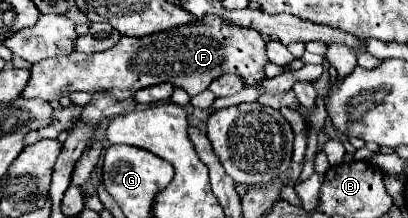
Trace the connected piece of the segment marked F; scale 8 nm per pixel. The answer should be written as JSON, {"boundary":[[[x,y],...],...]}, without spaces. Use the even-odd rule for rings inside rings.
{"boundary":[[[200,16],[192,24],[182,24],[164,32],[154,32],[144,38],[120,36],[120,40],[104,52],[84,56],[72,52],[68,56],[56,56],[42,60],[32,66],[32,76],[28,80],[24,98],[60,100],[62,96],[82,90],[82,92],[108,92],[116,98],[132,98],[138,90],[170,82],[176,88],[186,90],[190,96],[204,92],[212,80],[224,74],[236,74],[246,86],[258,86],[266,80],[264,66],[268,64],[264,38],[252,28],[240,28],[226,22],[220,16]]]}

